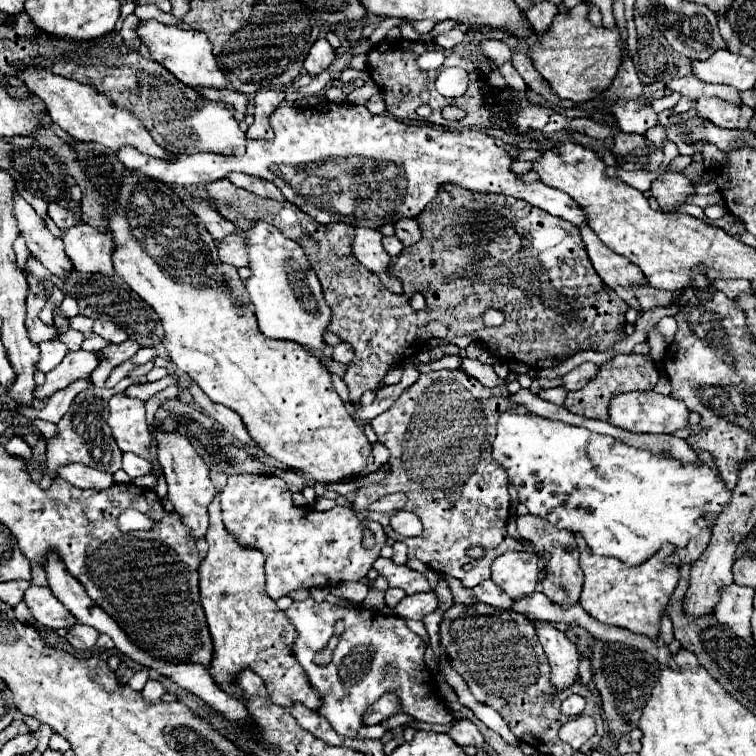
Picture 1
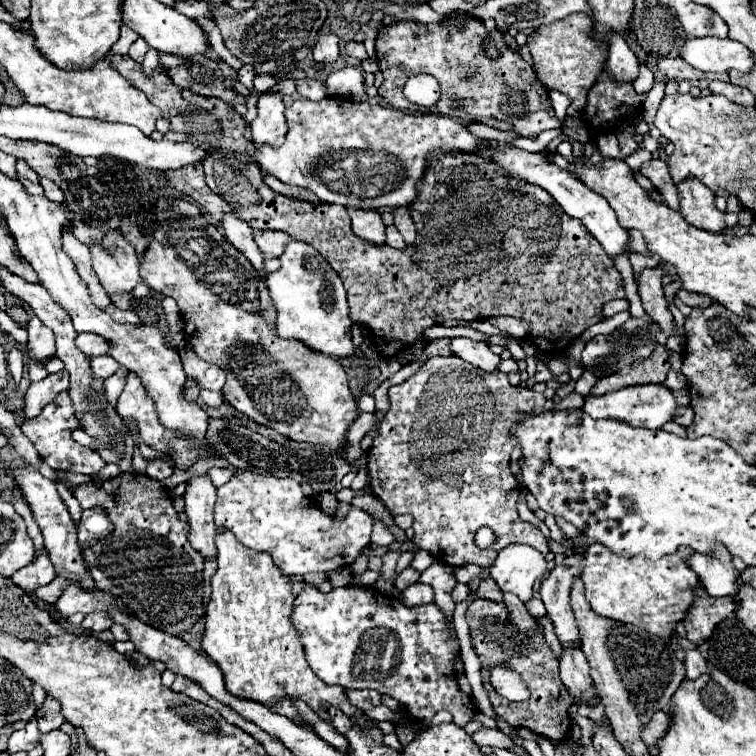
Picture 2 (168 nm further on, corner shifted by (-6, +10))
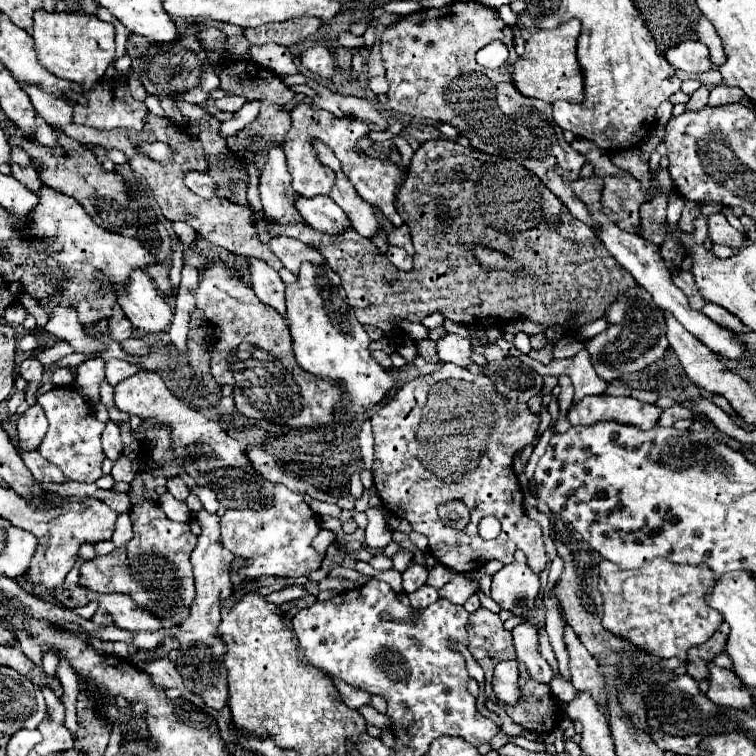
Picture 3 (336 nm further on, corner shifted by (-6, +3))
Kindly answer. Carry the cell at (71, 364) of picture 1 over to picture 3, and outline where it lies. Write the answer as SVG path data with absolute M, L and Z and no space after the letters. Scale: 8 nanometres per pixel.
M36 403L18 419L18 447L24 451L38 449L38 443L42 443L46 429L48 429L46 415L42 407Z

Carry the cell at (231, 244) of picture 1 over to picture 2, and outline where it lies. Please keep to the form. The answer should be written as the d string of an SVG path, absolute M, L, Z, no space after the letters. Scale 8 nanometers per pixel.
M254 230L252 236L264 254L272 254L276 258L284 252L284 246L292 240L286 232L278 232L278 230Z

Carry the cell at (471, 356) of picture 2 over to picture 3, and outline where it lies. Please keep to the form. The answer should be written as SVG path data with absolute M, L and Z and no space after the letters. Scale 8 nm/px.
M446 333L438 343L436 351L442 363L454 363L460 367L466 367L472 357L472 343L460 335Z

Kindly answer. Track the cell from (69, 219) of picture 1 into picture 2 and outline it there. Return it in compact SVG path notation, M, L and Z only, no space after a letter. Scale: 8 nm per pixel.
M40 178L40 186L44 188L44 196L48 200L56 200L56 202L64 202L64 196L62 196L62 190L52 184L52 180L46 180L46 178Z

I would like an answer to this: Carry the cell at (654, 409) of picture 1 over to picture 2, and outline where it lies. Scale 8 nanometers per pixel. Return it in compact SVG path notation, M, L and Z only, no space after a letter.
M636 384L636 386L626 386L622 390L608 392L602 396L586 396L584 400L586 404L582 410L592 418L612 418L612 420L620 420L630 426L642 426L642 428L662 428L662 424L674 418L674 412L678 408L674 392L664 384Z

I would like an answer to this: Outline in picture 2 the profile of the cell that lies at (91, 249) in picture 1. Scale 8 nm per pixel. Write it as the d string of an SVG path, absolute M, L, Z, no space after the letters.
M118 230L106 232L106 244L114 248L112 254L110 248L102 248L102 244L88 246L92 254L92 268L98 274L100 284L110 294L112 304L122 310L130 310L130 292L142 280L138 274L136 252Z

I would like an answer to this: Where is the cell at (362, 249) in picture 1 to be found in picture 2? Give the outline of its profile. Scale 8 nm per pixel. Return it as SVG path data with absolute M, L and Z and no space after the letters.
M348 208L348 214L352 218L352 230L360 240L374 246L386 244L386 226L378 212Z

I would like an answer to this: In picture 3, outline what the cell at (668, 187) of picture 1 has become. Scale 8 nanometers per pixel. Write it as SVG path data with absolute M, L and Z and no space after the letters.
M722 213L708 217L708 237L714 243L728 245L728 247L742 247L744 241L746 241L746 233L734 229Z

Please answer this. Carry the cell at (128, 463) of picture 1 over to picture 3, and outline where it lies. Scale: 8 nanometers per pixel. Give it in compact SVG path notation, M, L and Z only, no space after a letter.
M180 477L168 479L168 491L170 491L178 501L184 501L184 499L190 495L190 487L188 487Z

